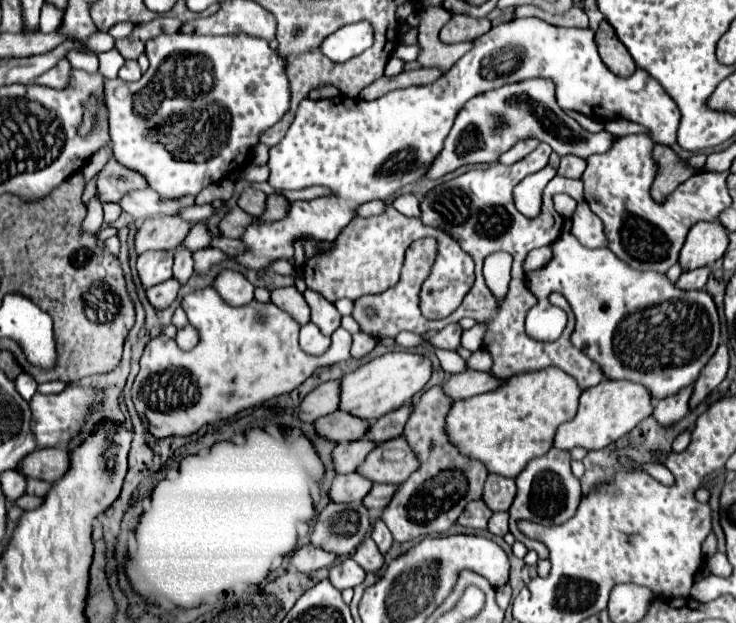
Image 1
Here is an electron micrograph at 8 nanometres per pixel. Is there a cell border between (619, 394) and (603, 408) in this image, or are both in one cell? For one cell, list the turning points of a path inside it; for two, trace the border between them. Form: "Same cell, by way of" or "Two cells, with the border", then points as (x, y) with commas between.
Same cell, by way of (604, 411)

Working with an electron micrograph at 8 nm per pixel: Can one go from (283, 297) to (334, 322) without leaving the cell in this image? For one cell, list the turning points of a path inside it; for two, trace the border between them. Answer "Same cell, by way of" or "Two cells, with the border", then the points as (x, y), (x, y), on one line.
Two cells, with the border (303, 293), (305, 301), (308, 303), (308, 306), (311, 310), (311, 321)

